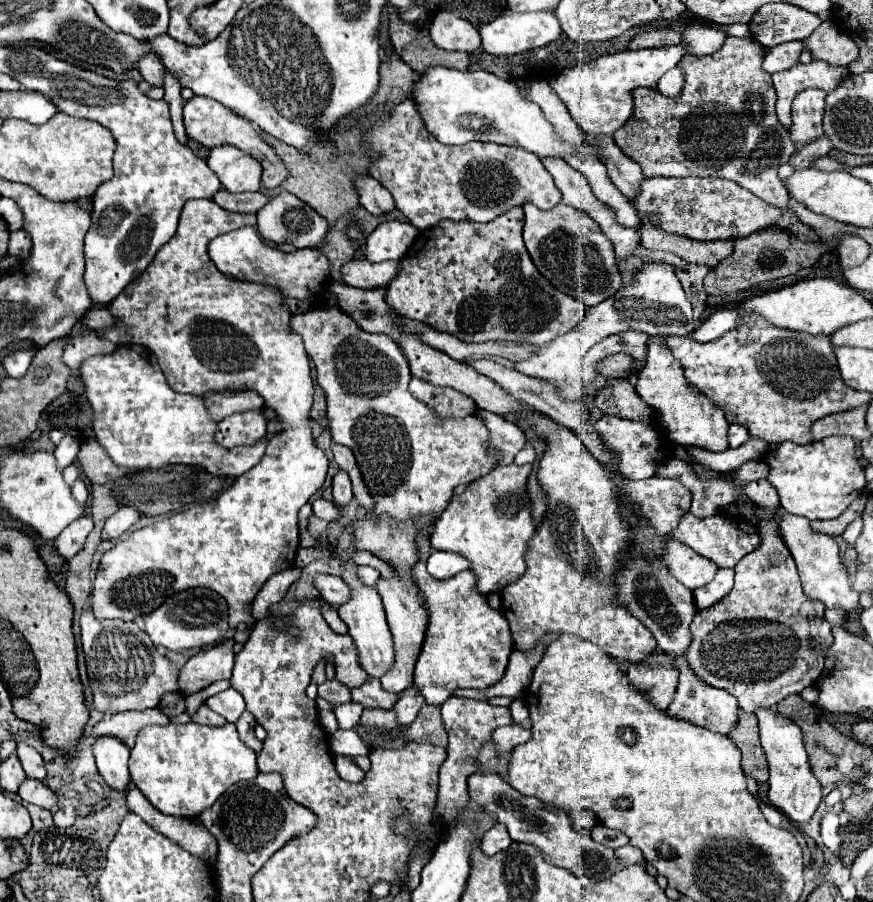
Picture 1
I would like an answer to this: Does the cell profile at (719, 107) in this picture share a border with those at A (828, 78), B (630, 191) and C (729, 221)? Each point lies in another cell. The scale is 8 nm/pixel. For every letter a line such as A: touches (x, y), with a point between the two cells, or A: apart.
A: touches (775, 104)
B: touches (628, 156)
C: touches (725, 179)

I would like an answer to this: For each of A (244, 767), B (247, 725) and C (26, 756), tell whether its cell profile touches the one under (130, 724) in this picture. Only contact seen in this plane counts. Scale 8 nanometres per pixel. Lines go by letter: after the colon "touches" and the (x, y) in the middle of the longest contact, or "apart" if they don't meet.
A: touches (143, 727)
B: apart
C: apart

